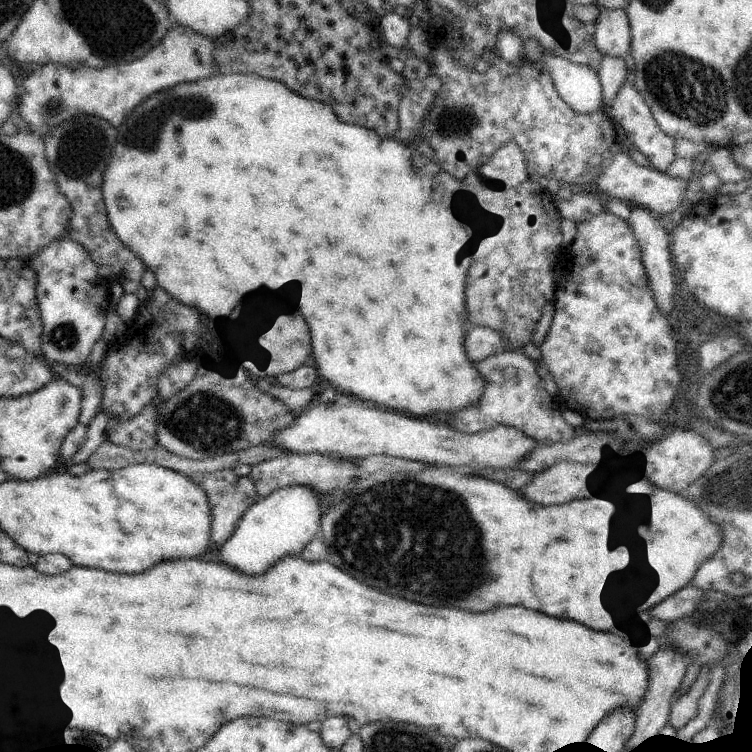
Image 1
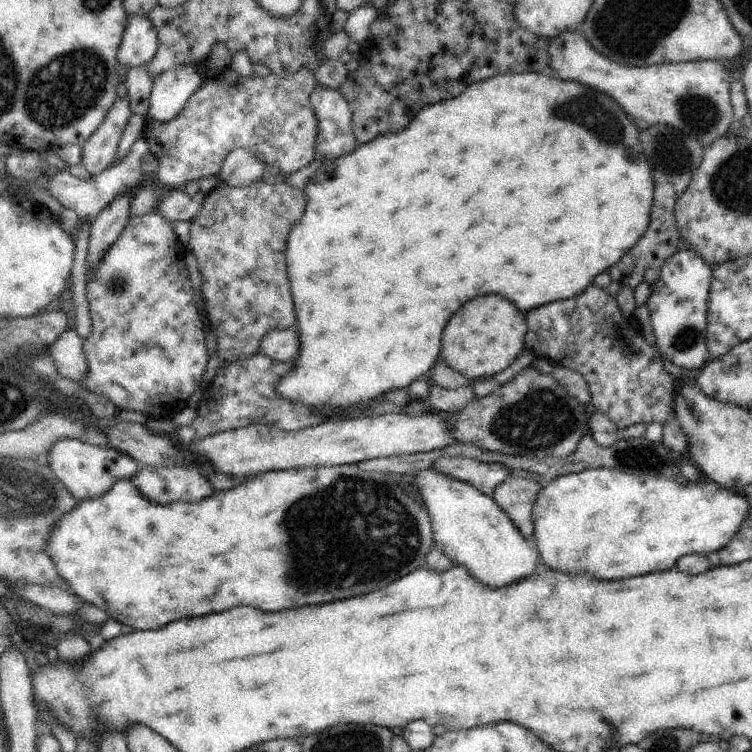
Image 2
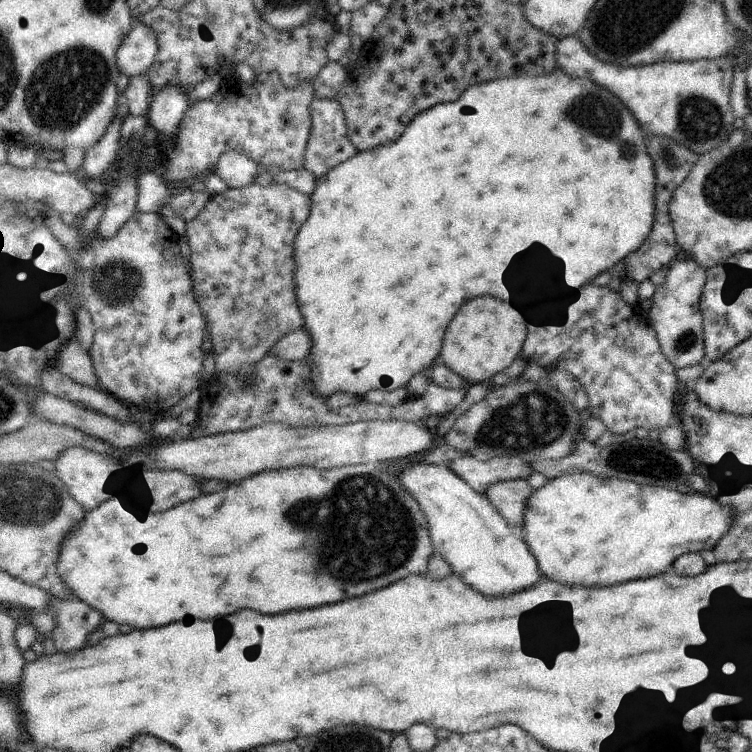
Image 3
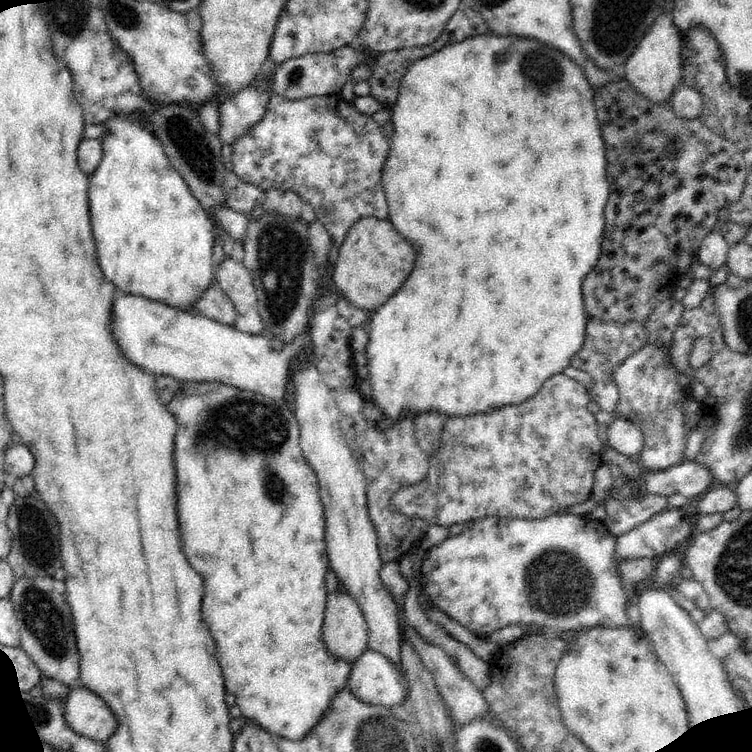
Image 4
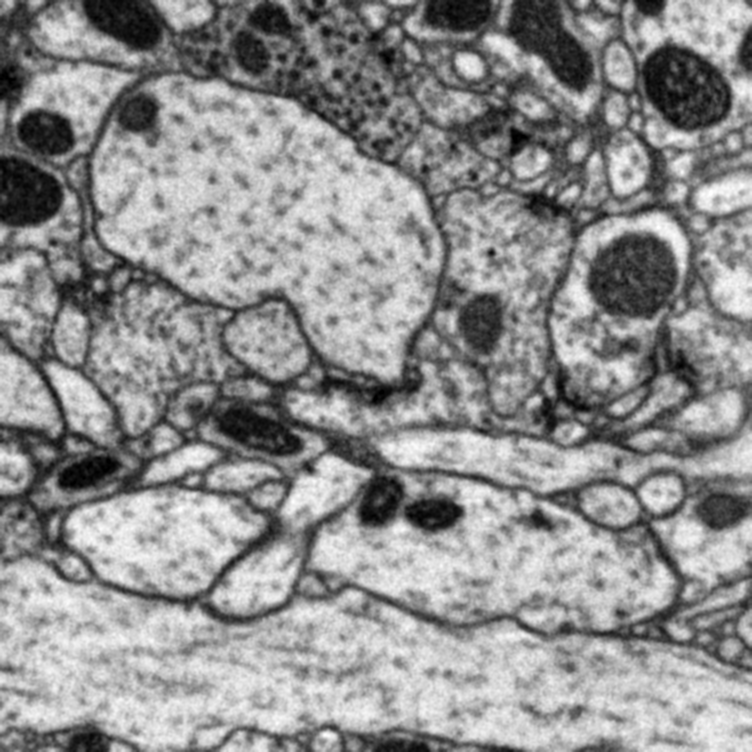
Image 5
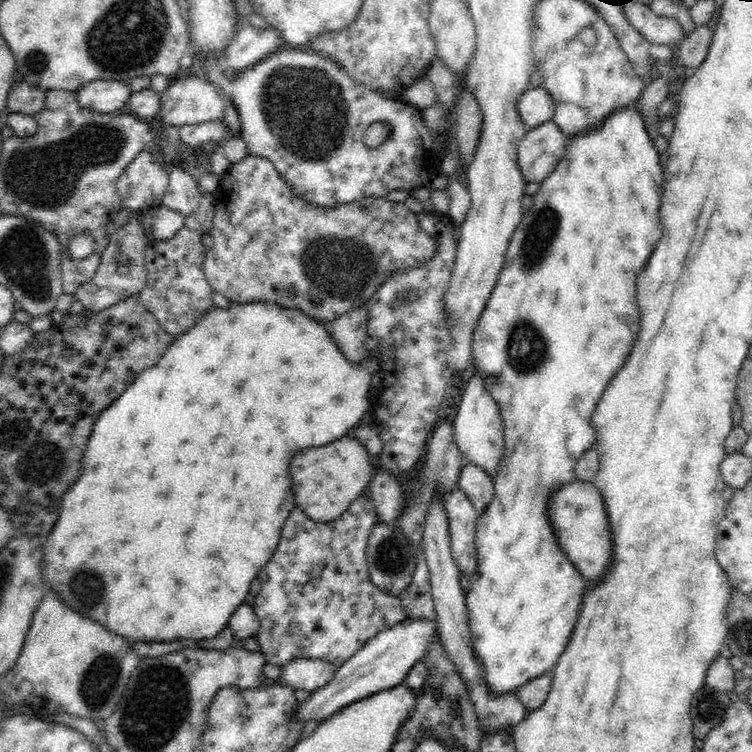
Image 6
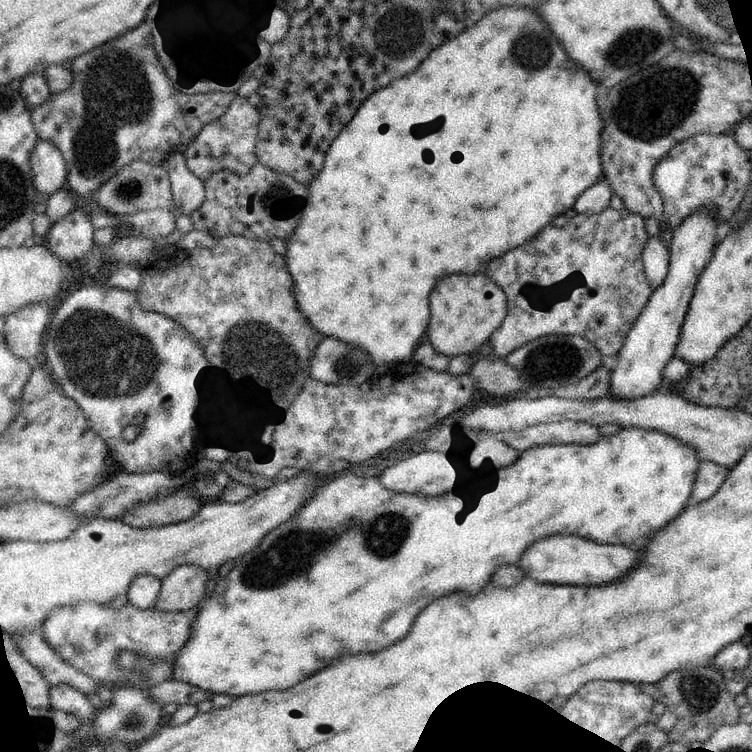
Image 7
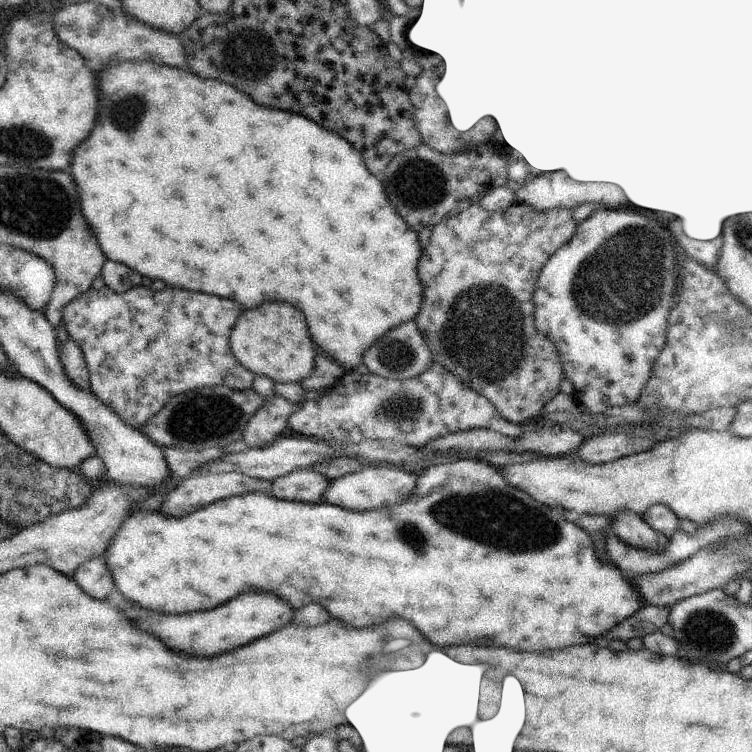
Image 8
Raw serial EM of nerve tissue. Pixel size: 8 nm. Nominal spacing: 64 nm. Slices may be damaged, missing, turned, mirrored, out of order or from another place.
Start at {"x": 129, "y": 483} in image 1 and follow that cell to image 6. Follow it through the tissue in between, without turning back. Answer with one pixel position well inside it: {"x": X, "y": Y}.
{"x": 561, "y": 318}

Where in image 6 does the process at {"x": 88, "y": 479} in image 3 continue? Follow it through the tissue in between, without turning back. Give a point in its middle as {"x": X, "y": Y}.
{"x": 537, "y": 107}

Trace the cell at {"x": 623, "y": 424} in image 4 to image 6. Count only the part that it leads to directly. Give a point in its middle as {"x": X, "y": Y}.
{"x": 184, "y": 194}

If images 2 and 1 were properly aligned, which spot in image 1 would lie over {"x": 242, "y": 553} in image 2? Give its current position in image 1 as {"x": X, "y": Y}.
{"x": 509, "y": 553}

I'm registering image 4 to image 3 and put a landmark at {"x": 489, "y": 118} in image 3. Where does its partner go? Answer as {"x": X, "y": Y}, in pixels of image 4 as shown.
{"x": 576, "y": 177}

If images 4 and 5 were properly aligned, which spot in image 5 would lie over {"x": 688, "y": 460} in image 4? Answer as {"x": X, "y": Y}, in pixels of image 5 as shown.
{"x": 566, "y": 115}

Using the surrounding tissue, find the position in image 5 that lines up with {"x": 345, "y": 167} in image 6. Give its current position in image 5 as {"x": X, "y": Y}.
{"x": 580, "y": 321}

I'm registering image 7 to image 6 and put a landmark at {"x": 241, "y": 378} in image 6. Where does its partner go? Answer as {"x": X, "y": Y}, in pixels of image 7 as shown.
{"x": 352, "y": 243}

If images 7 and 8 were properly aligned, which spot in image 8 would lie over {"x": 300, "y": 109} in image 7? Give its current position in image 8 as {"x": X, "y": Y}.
{"x": 367, "y": 99}

